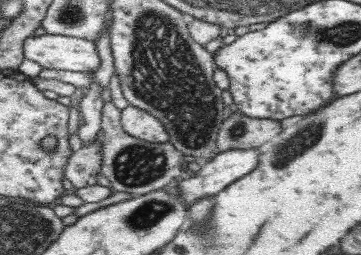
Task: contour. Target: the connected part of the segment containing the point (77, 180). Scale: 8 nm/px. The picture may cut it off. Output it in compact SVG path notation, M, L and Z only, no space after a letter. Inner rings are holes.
M96 138L92 144L71 151L64 173L75 188L97 184L96 176L101 172L102 166L102 150L103 144Z

